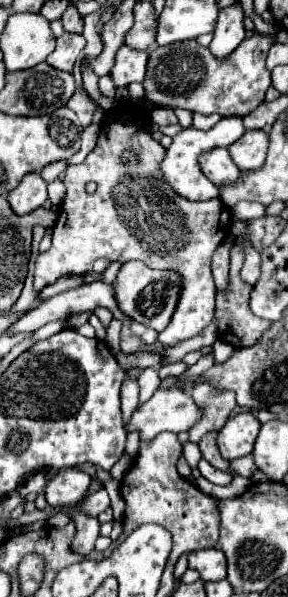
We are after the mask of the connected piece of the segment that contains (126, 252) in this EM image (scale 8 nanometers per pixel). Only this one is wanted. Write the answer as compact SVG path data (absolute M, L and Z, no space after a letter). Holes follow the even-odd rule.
M118 102L114 110L106 112L98 144L86 160L66 168L66 198L60 204L52 248L36 260L34 292L62 276L90 272L98 258L108 258L110 262L142 260L150 268L176 270L182 276L180 300L172 322L158 334L158 342L168 348L198 336L214 320L212 254L230 232L230 210L220 200L192 202L176 196L158 174L158 162L166 154L164 146L150 132L138 128L138 118L130 116L130 108L120 114L120 106L128 106L128 102ZM122 150L134 150L140 156L140 164L134 170L120 170ZM86 182L98 184L94 194L84 192Z

